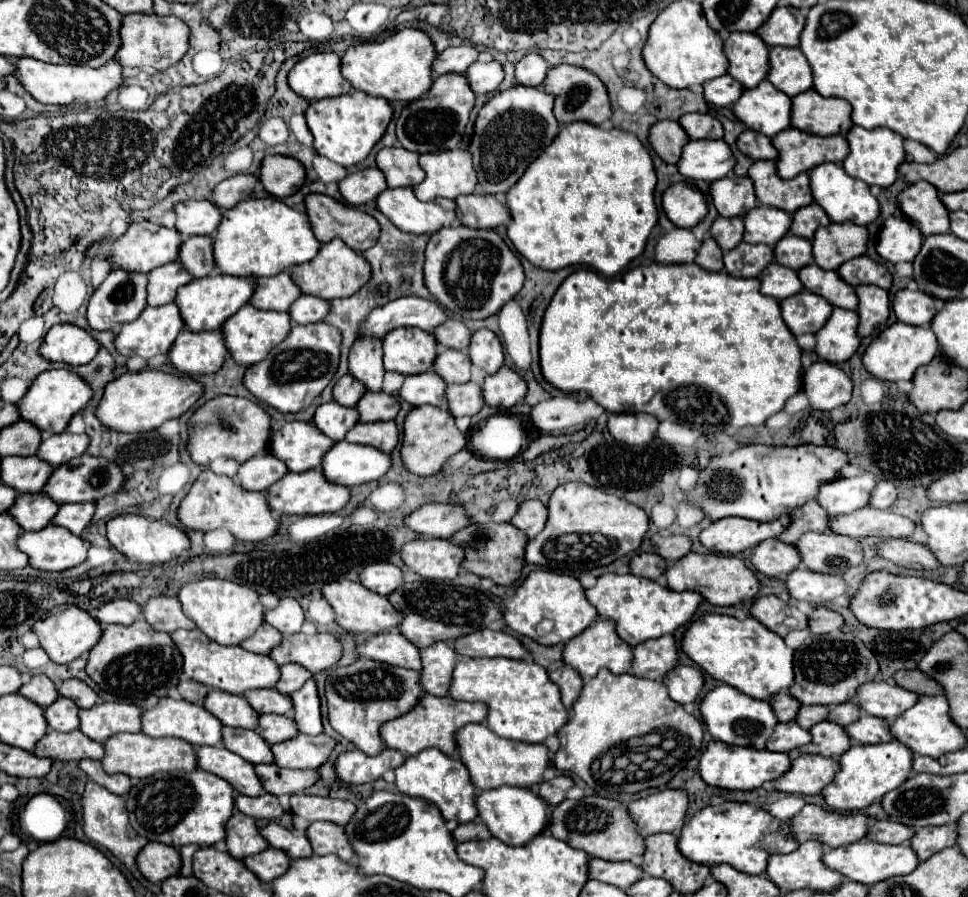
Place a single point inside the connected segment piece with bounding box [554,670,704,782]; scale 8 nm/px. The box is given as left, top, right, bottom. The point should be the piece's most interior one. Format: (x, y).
(611, 709)

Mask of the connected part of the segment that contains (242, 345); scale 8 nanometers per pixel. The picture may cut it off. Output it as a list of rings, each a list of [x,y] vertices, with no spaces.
[[[252,304],[242,306],[234,316],[230,316],[224,324],[224,336],[226,336],[226,346],[232,354],[232,358],[238,364],[250,366],[256,364],[260,360],[264,360],[264,356],[268,356],[268,352],[278,346],[288,332],[292,330],[292,318],[288,316],[288,312],[272,312],[272,310],[258,310]]]

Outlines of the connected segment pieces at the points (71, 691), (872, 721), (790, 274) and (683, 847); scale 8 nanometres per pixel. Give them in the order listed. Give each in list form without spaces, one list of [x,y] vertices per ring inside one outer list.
[[[74,678],[62,682],[58,692],[60,692],[60,696],[74,700],[78,708],[92,708],[98,702],[98,694],[90,686],[86,686],[80,680],[74,680]]]
[[[866,714],[860,716],[856,722],[848,724],[844,732],[852,742],[860,742],[860,744],[880,744],[892,740],[888,724],[882,718],[874,718]]]
[[[772,262],[760,276],[762,280],[762,292],[766,296],[772,296],[776,300],[784,300],[788,296],[794,296],[798,294],[804,286],[800,284],[800,278],[798,278],[798,272],[796,270],[790,270],[790,268],[784,268],[776,262]]]
[[[724,802],[698,810],[682,828],[678,838],[680,854],[696,864],[730,864],[744,874],[764,874],[770,854],[788,854],[798,846],[790,834],[788,820],[776,820],[752,804]]]

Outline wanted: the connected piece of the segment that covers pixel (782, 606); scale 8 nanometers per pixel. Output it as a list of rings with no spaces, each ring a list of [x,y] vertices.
[[[764,596],[764,598],[754,600],[754,604],[750,606],[750,616],[762,622],[768,630],[772,630],[778,636],[786,636],[792,630],[808,628],[806,614],[788,606],[776,596]]]

